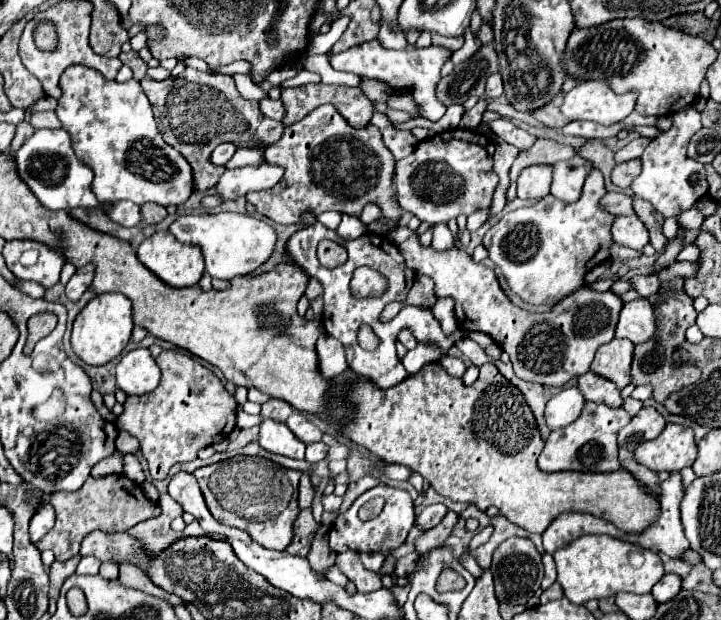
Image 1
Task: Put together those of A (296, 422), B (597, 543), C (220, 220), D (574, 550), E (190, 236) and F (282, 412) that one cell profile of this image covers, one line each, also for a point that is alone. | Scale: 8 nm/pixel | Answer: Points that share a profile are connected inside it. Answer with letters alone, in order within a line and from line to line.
A
B D
C E
F

